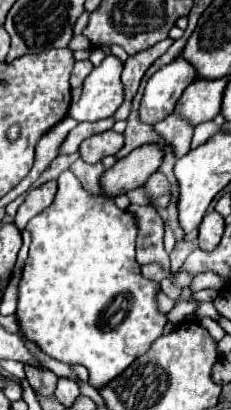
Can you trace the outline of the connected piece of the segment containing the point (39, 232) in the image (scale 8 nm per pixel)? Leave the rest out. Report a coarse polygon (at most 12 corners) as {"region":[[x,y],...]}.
{"region":[[70,170],[16,316],[102,390],[162,334],[136,224]]}

